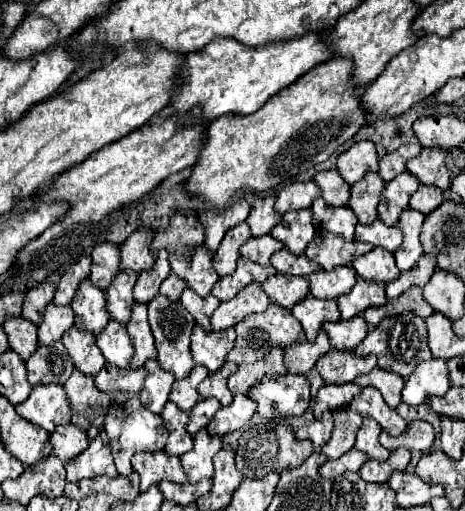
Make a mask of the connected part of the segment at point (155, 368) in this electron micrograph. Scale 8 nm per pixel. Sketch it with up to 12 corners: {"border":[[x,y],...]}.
{"border":[[156,360],[144,364],[148,376],[142,406],[160,414],[176,378]]}

